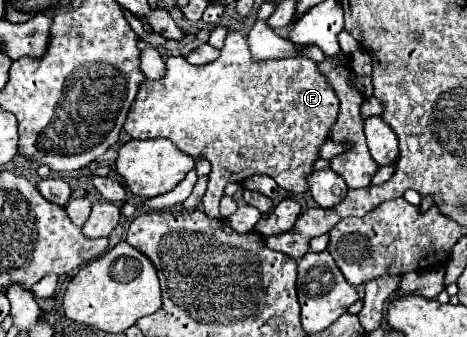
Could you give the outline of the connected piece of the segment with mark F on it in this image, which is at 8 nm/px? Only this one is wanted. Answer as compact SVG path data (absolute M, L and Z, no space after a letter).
M229 32L223 54L215 62L193 66L183 56L177 56L169 58L165 66L167 72L161 80L145 80L141 84L123 130L135 140L169 138L181 152L195 160L207 158L213 164L209 176L209 202L203 202L207 216L221 218L219 200L229 182L243 182L255 174L271 176L279 188L293 194L309 190L307 178L315 172L313 162L319 158L319 146L329 140L339 114L339 98L321 74L317 62L303 54L255 62L247 38L241 32Z

